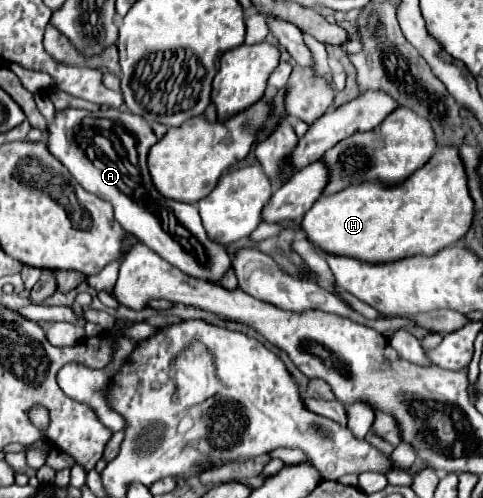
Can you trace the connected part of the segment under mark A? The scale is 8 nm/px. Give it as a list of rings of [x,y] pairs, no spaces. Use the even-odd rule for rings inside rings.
[[[62,109],[56,111],[54,119],[48,121],[48,149],[50,153],[72,173],[72,177],[92,195],[108,201],[114,207],[114,219],[132,235],[136,235],[146,247],[164,257],[170,265],[182,273],[220,283],[230,269],[230,257],[226,245],[212,241],[202,227],[196,205],[180,203],[158,193],[152,183],[146,159],[150,147],[156,143],[148,121],[134,113],[122,113],[116,109],[108,111],[86,111],[86,109]],[[86,125],[94,125],[88,127]],[[100,129],[100,131],[94,131]],[[108,129],[110,151],[96,143],[96,137]]]

